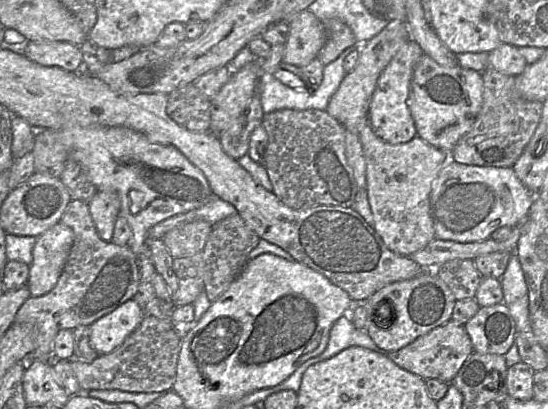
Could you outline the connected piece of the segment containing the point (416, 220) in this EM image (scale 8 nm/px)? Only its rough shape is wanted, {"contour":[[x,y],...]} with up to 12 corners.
{"contour":[[419,136],[359,138],[373,228],[409,257],[435,239],[434,180],[450,156]]}

